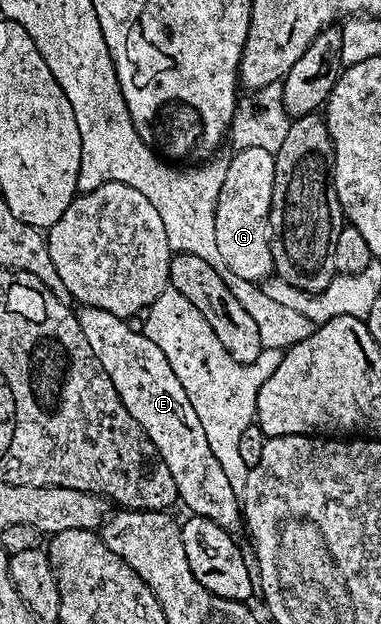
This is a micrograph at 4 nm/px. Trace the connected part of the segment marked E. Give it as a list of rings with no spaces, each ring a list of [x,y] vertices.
[[[85,306],[77,312],[77,321],[83,326],[83,334],[87,334],[87,342],[95,350],[101,365],[111,378],[121,401],[139,426],[159,450],[163,462],[171,470],[177,486],[180,503],[186,504],[192,515],[211,518],[219,526],[237,530],[243,524],[243,504],[239,499],[238,489],[231,486],[231,478],[227,478],[227,470],[219,464],[219,458],[211,450],[211,442],[207,440],[207,430],[203,430],[203,422],[199,422],[199,414],[195,414],[195,406],[191,406],[191,398],[187,398],[187,390],[183,390],[183,382],[171,370],[171,362],[167,362],[167,354],[159,350],[155,342],[146,336],[144,331],[132,328],[128,319],[111,314],[107,310]]]

